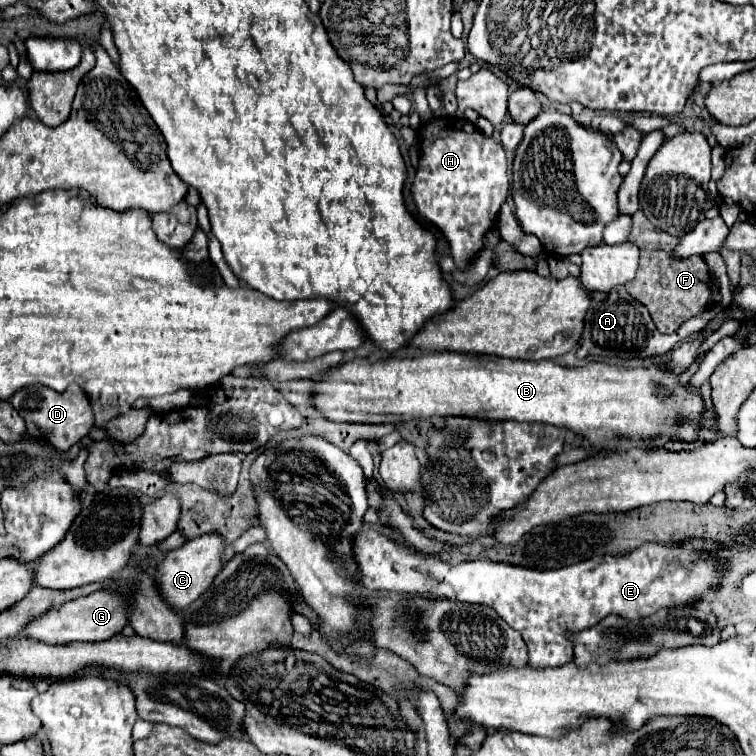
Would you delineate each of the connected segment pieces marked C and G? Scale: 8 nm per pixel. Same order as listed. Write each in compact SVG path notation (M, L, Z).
M215 532L199 536L195 540L187 540L181 548L169 550L157 568L159 574L155 574L159 590L163 598L167 598L165 602L171 604L175 610L183 610L191 602L195 602L213 584L215 576L225 566L223 550L225 550L225 540L221 536L215 536Z
M93 592L89 596L71 600L59 610L49 610L37 620L33 620L25 634L29 638L41 640L45 644L67 644L67 642L101 642L109 640L115 634L121 634L127 624L127 604L125 596L115 596L115 592Z

